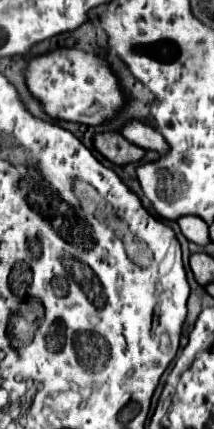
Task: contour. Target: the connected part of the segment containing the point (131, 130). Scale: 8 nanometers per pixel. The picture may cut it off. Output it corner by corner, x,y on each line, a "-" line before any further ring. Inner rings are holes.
138,119
126,121
124,127
122,127
122,135
124,135
128,141
140,145
142,149
154,149
154,151
158,151
158,153
168,151
168,145
164,143
164,137
162,137
156,129
144,125
144,123
138,121

